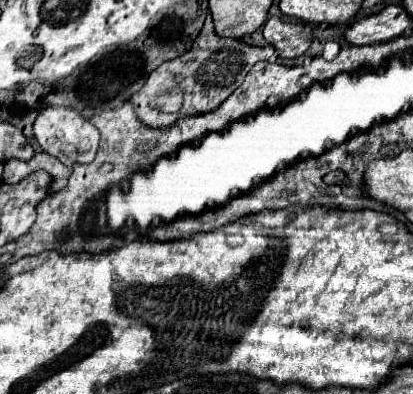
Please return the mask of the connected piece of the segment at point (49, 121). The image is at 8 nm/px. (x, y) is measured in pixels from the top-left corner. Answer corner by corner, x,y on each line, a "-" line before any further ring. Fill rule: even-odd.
47,107
39,113
33,125
35,137
41,149
53,157
57,157
63,165
71,167
75,163
91,163
95,159
99,147
99,129
85,117
81,117
71,107

